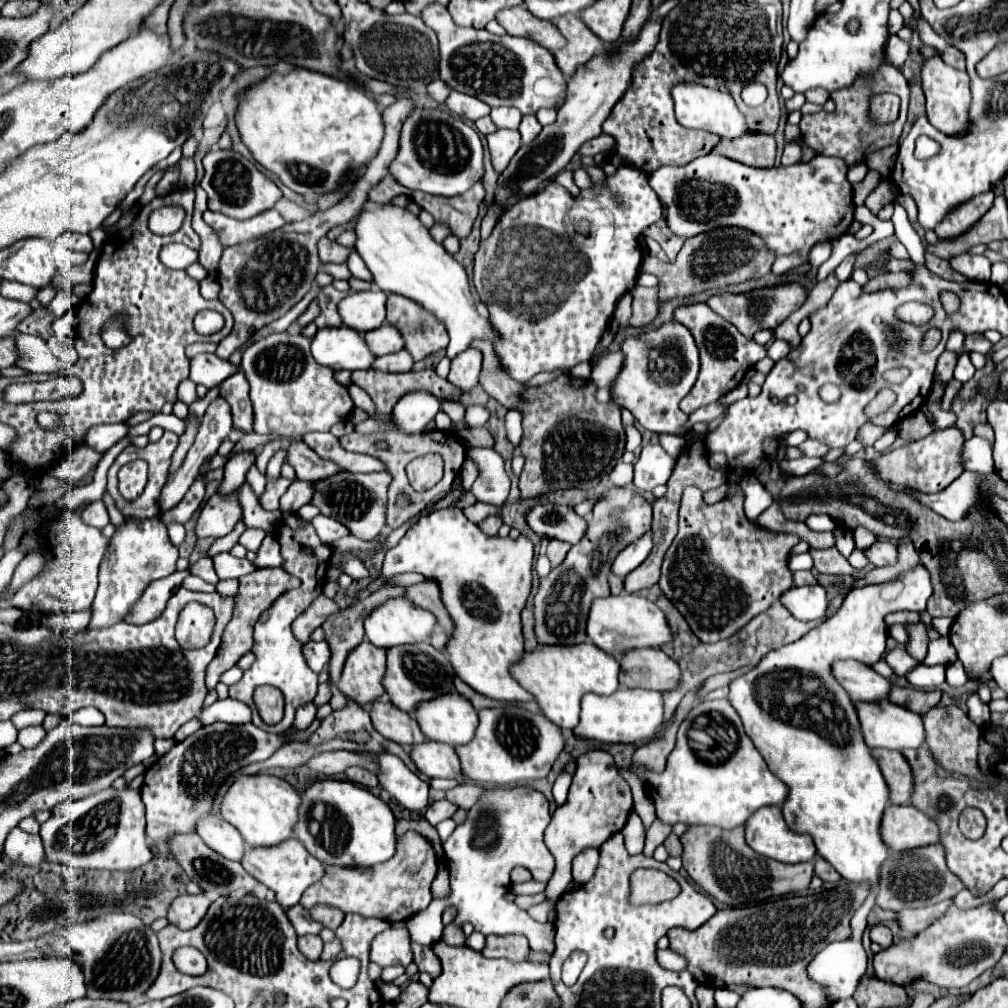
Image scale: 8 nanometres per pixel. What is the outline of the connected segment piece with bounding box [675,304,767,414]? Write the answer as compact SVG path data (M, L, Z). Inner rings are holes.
M693 304L693 306L681 306L675 310L675 320L687 326L697 342L697 348L701 352L701 372L693 386L693 390L681 400L681 410L685 414L695 412L697 408L711 404L731 392L735 386L741 384L743 376L761 360L767 356L767 350L757 344L751 338L745 338L731 322L715 314L707 304Z

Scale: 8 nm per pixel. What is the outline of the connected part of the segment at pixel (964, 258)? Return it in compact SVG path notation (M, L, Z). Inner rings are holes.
M961 254L957 258L949 260L951 268L961 272L963 276L967 276L969 280L977 280L977 282L989 282L991 276L991 262L987 256L975 256L975 254Z

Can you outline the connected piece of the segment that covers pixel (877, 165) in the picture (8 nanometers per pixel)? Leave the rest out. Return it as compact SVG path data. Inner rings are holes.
M898 145L889 146L885 150L877 150L866 159L869 169L877 170L883 178L889 178L893 172Z

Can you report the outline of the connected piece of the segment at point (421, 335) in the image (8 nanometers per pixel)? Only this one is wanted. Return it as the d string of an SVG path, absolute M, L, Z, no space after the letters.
M389 294L387 298L387 322L401 330L405 348L415 360L423 360L427 354L445 348L449 342L445 328L431 314L399 294Z

